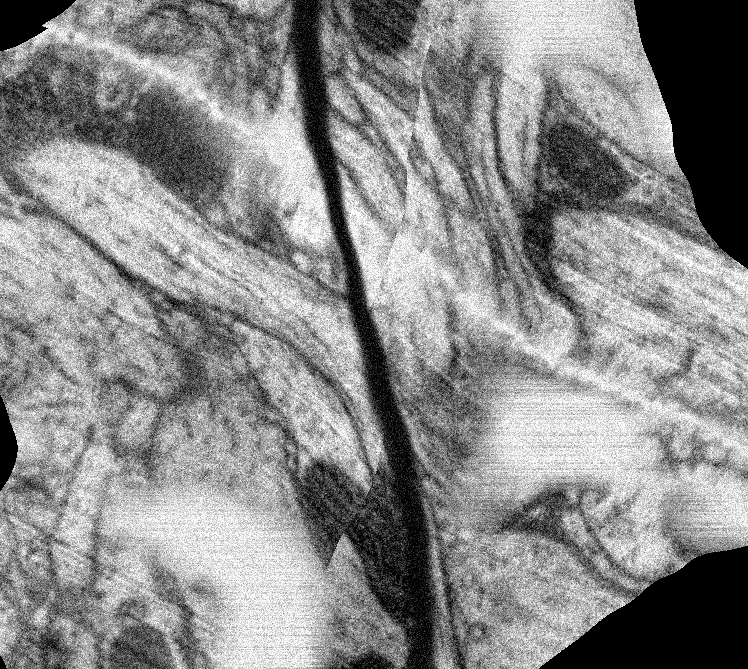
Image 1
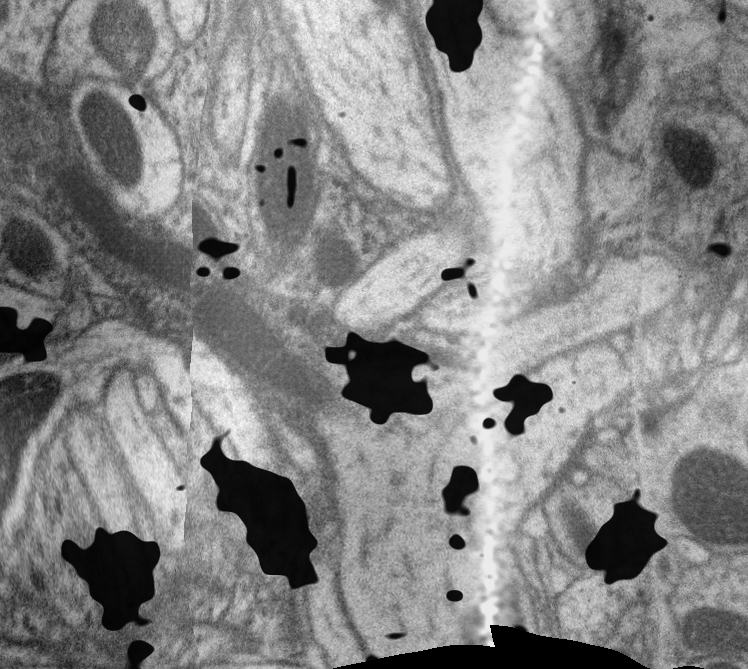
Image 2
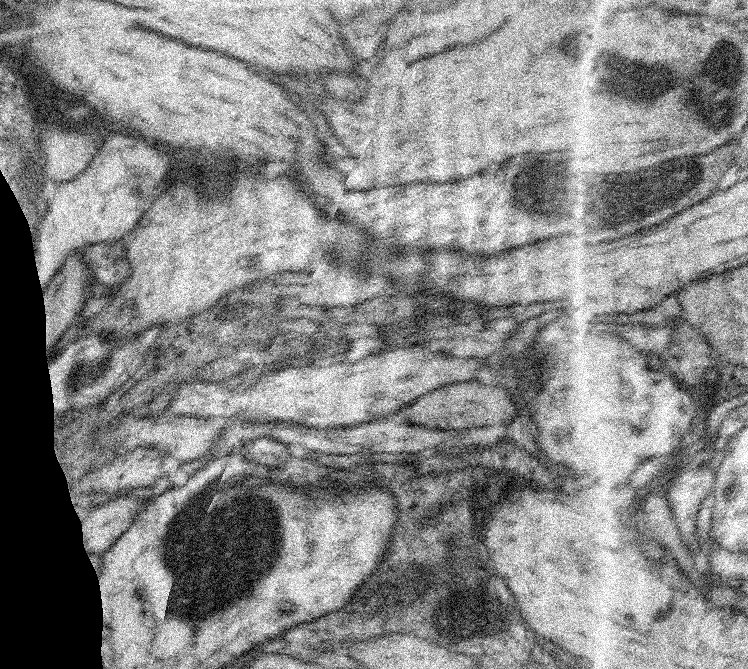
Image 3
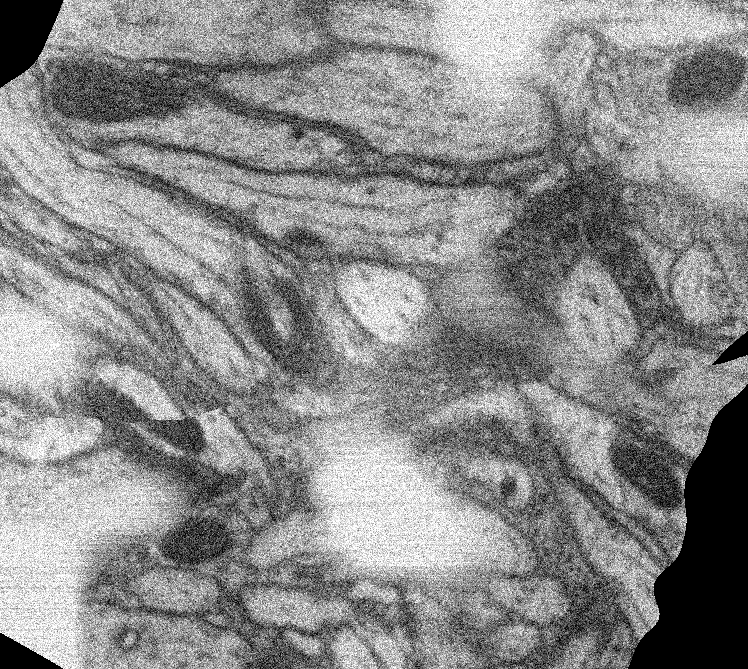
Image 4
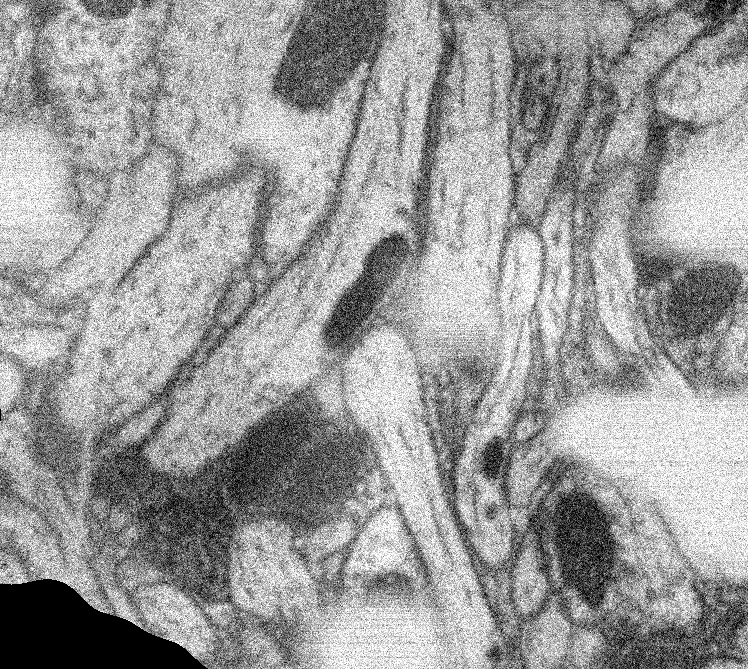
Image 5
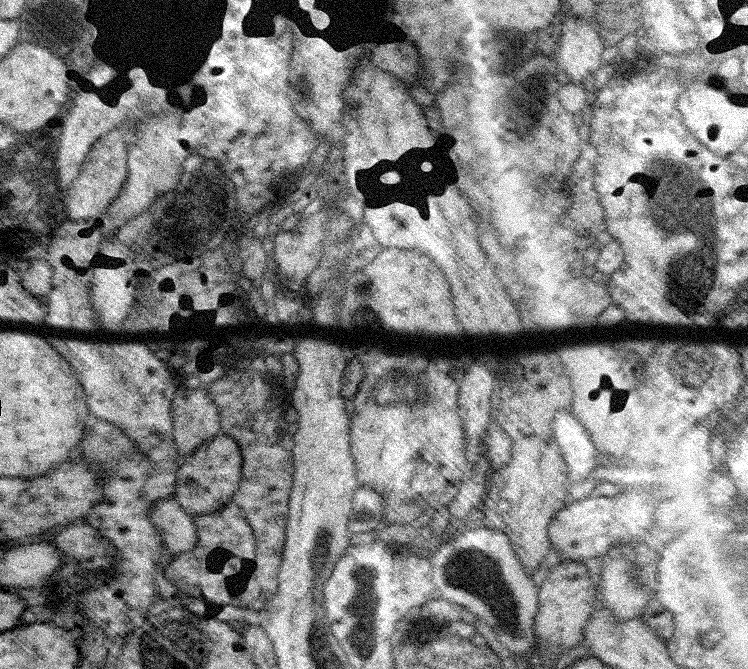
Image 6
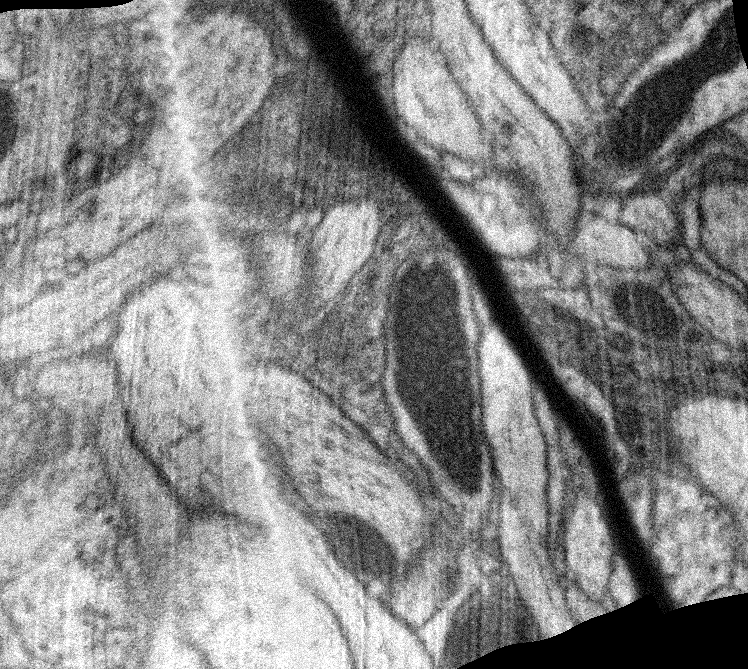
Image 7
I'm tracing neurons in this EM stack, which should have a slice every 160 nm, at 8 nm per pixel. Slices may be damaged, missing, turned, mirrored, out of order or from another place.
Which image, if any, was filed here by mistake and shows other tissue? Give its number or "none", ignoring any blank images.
6

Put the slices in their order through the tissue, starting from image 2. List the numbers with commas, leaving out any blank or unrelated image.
2, 7, 4, 5, 1, 3

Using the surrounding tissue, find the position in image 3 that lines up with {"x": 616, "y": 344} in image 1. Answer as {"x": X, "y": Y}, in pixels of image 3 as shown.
{"x": 638, "y": 565}

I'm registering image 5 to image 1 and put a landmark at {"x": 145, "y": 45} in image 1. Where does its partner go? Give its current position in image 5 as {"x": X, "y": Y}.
{"x": 284, "y": 552}

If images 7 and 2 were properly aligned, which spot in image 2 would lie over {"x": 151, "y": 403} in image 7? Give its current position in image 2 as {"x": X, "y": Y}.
{"x": 571, "y": 185}

